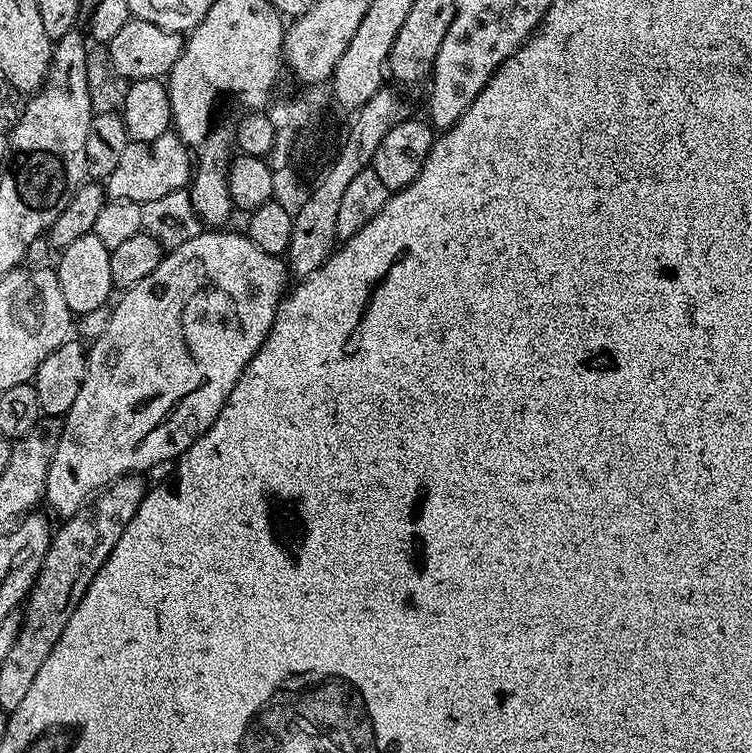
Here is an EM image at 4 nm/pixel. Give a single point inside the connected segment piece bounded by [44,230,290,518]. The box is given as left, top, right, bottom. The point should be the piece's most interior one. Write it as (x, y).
(193, 323)

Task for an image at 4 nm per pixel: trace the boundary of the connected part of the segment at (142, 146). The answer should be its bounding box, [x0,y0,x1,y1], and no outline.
[106,131,194,205]

